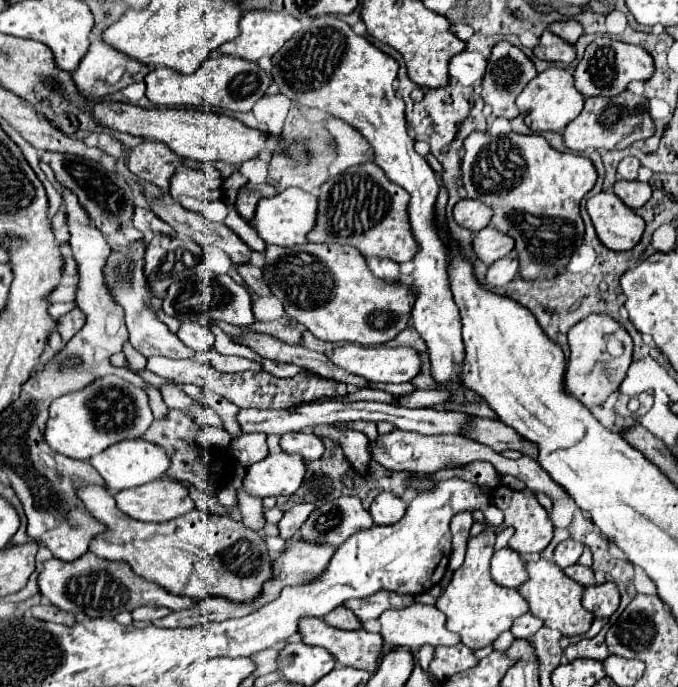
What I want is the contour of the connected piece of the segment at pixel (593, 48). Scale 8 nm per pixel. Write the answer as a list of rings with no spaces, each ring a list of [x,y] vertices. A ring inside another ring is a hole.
[[[598,37],[586,47],[586,53],[574,71],[574,83],[576,89],[586,97],[592,95],[612,97],[616,93],[622,93],[630,81],[634,79],[646,81],[652,77],[652,73],[654,73],[654,61],[646,49],[608,37]]]

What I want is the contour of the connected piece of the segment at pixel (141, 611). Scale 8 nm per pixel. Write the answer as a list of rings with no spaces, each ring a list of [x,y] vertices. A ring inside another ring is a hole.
[[[138,607],[132,611],[132,617],[134,621],[156,621],[156,619],[162,619],[170,613],[170,609],[164,609],[164,607]]]

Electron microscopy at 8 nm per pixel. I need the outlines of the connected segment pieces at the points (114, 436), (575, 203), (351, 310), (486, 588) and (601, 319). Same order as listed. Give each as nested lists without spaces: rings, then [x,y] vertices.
[[[104,375],[90,385],[52,401],[44,439],[52,451],[70,459],[86,461],[114,443],[142,437],[152,421],[154,415],[144,389],[118,375]]]
[[[470,133],[470,137],[464,139],[464,149],[466,149],[466,153],[464,153],[464,157],[462,157],[464,189],[466,189],[466,193],[468,193],[470,199],[478,199],[478,201],[490,205],[492,211],[494,211],[494,215],[492,215],[492,219],[490,219],[490,225],[492,225],[496,231],[506,233],[508,237],[514,239],[514,253],[518,255],[518,261],[520,261],[520,277],[522,277],[522,279],[528,279],[528,281],[536,281],[536,279],[540,279],[540,277],[546,277],[546,275],[544,275],[544,267],[548,267],[548,265],[554,265],[554,269],[558,269],[558,271],[566,269],[568,263],[570,263],[570,257],[572,257],[574,249],[578,249],[578,247],[584,243],[584,221],[582,221],[582,217],[580,217],[580,201],[582,201],[582,197],[584,197],[584,195],[594,187],[594,183],[596,183],[596,169],[594,169],[592,161],[590,161],[590,159],[584,159],[584,157],[580,157],[580,155],[560,153],[560,151],[552,149],[542,135],[518,135],[518,133],[508,133],[508,135],[504,135],[504,137],[488,137],[486,133]]]
[[[266,245],[264,251],[266,265],[262,269],[264,281],[270,285],[270,291],[284,301],[284,311],[292,321],[302,323],[314,337],[322,341],[350,341],[360,345],[382,345],[396,337],[410,323],[412,309],[412,293],[408,293],[408,285],[400,281],[400,285],[384,283],[382,279],[372,277],[366,259],[358,255],[356,247],[350,245]]]
[[[484,531],[478,537],[468,539],[468,549],[466,549],[466,559],[458,571],[454,571],[452,583],[448,589],[438,597],[436,607],[446,615],[446,627],[452,633],[458,633],[462,643],[468,645],[470,649],[482,649],[490,645],[500,633],[510,631],[514,619],[524,615],[528,611],[526,601],[520,597],[516,589],[508,589],[502,585],[496,585],[490,577],[490,567],[484,561],[490,561],[494,553],[494,533]]]
[[[588,315],[568,331],[568,345],[570,359],[564,373],[566,393],[578,399],[588,409],[604,405],[610,397],[614,397],[620,391],[628,367],[632,365],[632,337],[612,317]]]

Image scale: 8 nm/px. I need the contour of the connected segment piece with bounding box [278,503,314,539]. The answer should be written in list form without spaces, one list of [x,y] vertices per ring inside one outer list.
[[[298,503],[294,505],[292,509],[288,509],[284,513],[284,517],[280,519],[278,527],[280,527],[280,537],[282,539],[288,539],[294,535],[294,531],[298,531],[304,521],[308,519],[308,515],[314,511],[314,503]]]

